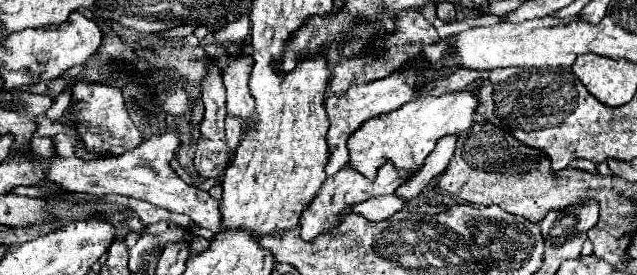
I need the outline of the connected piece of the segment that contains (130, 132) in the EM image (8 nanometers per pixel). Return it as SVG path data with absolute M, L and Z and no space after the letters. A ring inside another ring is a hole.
M80 81L72 89L72 101L78 103L78 107L74 107L74 111L78 111L78 129L76 131L82 135L84 145L90 151L94 151L96 155L102 155L106 151L110 151L112 155L120 155L122 151L134 149L142 143L140 131L132 123L132 119L126 111L122 91L116 89L114 85Z

